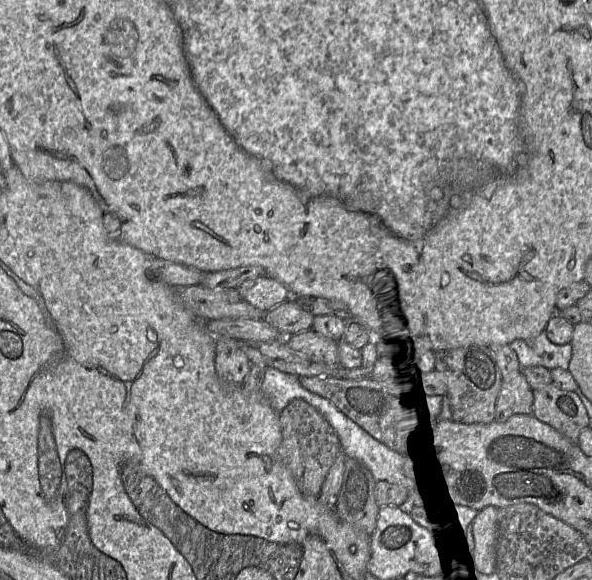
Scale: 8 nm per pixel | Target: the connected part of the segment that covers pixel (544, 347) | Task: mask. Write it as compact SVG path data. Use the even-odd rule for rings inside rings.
M543 331L532 341L516 339L509 344L516 353L521 370L542 366L548 370L562 368L568 370L572 358L572 345L555 345L549 341L546 331Z

